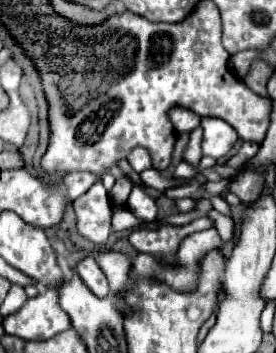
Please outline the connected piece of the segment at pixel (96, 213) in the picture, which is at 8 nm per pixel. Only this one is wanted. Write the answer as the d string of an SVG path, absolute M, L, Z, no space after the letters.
M101 182L73 202L77 230L95 244L105 244L111 234L111 200Z

